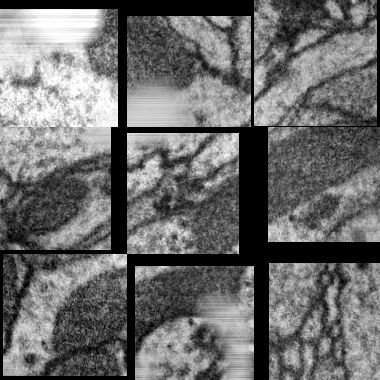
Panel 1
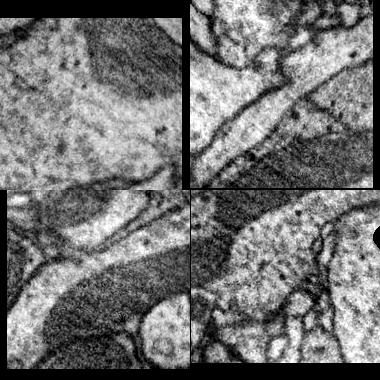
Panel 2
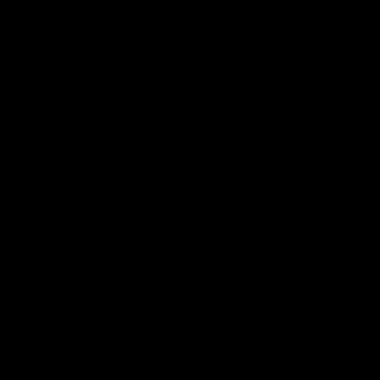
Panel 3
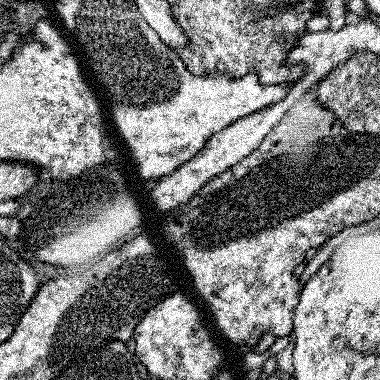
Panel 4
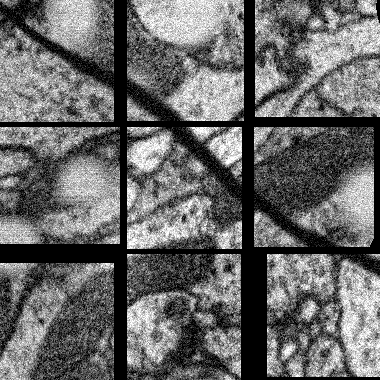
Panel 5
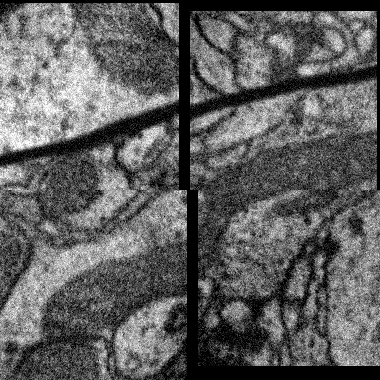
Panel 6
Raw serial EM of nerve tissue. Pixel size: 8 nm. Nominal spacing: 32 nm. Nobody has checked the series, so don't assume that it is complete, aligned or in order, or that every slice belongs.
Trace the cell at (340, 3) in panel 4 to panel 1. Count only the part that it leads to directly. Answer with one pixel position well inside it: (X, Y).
(360, 14)

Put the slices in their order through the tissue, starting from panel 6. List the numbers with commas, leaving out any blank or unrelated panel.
6, 1, 2, 5, 4

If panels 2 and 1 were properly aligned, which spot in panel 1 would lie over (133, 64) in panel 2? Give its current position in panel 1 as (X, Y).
(139, 69)

